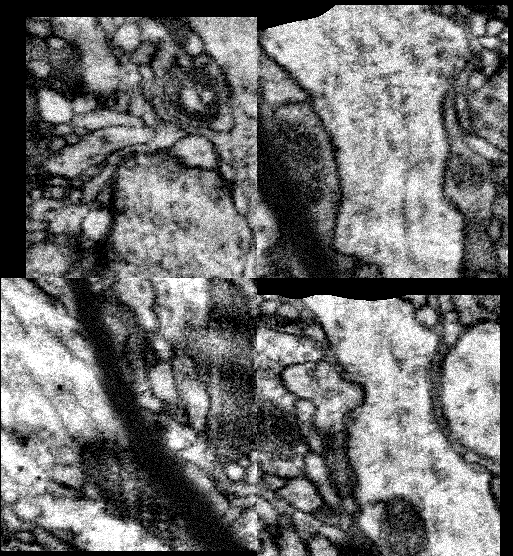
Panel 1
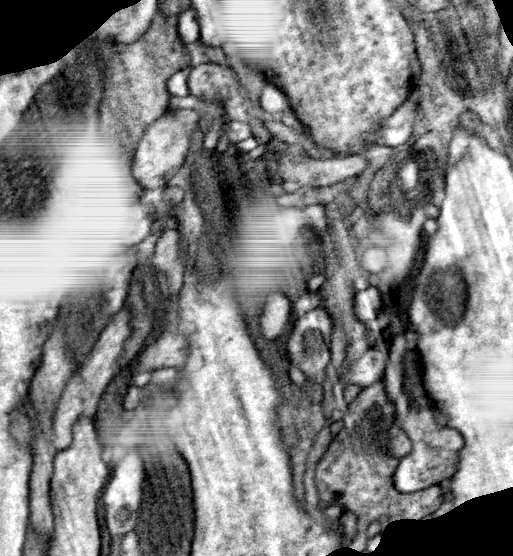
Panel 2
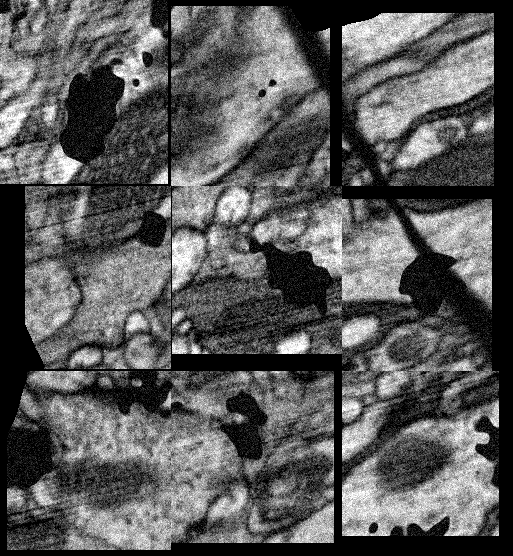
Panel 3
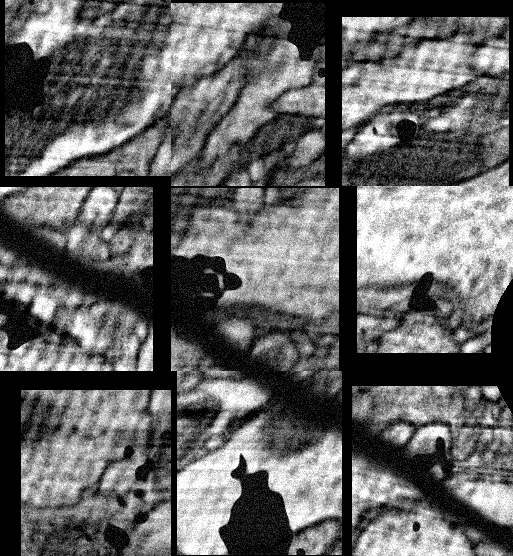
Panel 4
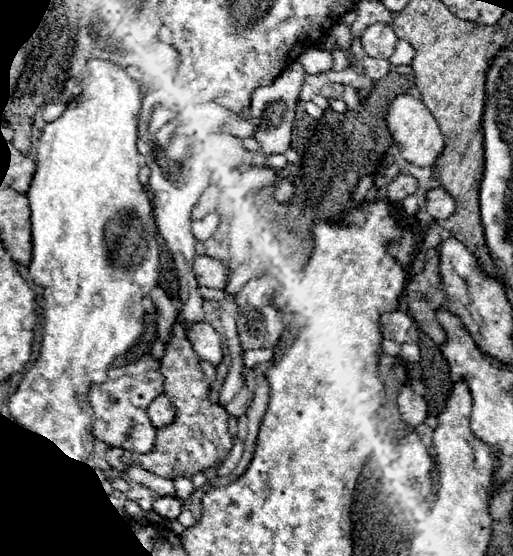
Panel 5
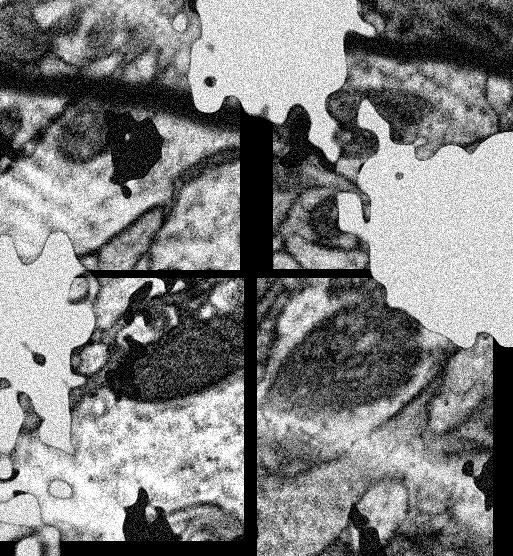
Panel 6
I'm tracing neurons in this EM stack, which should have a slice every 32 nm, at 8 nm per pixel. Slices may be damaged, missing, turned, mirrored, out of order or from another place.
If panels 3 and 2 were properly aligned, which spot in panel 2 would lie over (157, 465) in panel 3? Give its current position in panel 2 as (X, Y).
(327, 65)

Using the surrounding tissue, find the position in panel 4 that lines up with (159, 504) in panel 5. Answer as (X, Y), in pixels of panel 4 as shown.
(491, 395)

